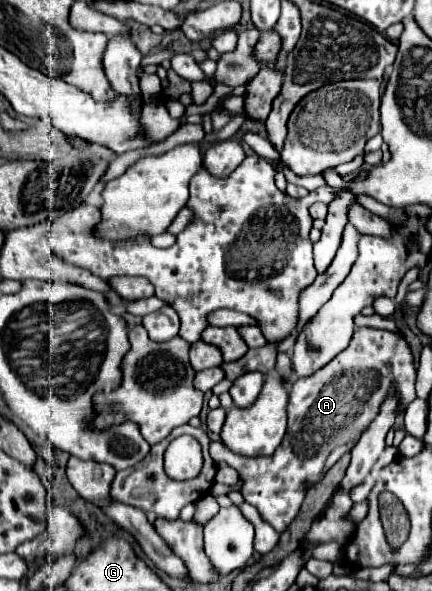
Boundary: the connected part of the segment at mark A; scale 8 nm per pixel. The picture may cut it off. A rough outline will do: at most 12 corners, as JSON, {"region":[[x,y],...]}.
{"region":[[358,328],[292,384],[284,442],[246,458],[210,442],[284,532],[308,486],[396,396],[416,398],[402,332]]}

